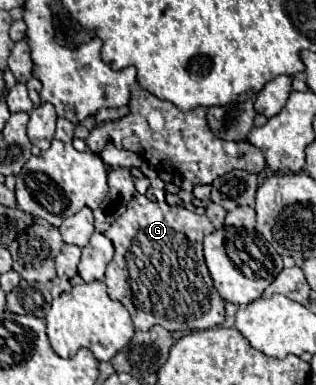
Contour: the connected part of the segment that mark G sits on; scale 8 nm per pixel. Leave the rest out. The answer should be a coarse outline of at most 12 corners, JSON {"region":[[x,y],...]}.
{"region":[[132,197],[104,235],[138,331],[204,331],[224,299],[206,215]]}

